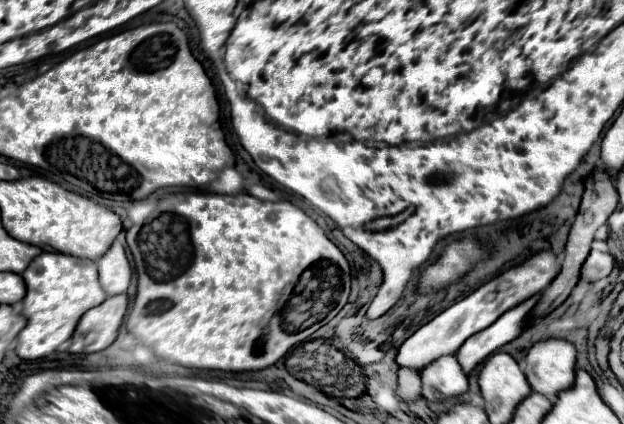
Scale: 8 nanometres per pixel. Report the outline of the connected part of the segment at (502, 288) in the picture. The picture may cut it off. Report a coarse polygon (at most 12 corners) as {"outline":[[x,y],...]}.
{"outline":[[550,250],[482,284],[400,346],[422,370],[556,278]]}

